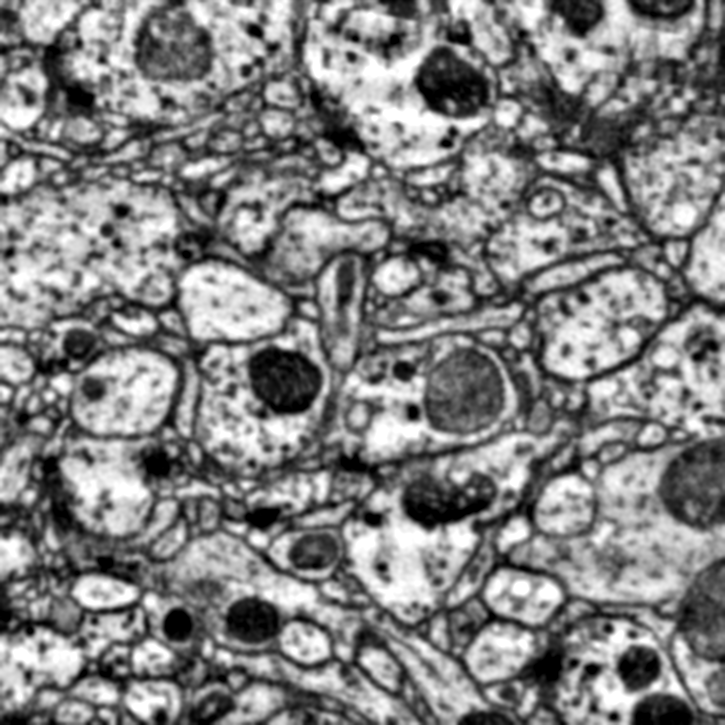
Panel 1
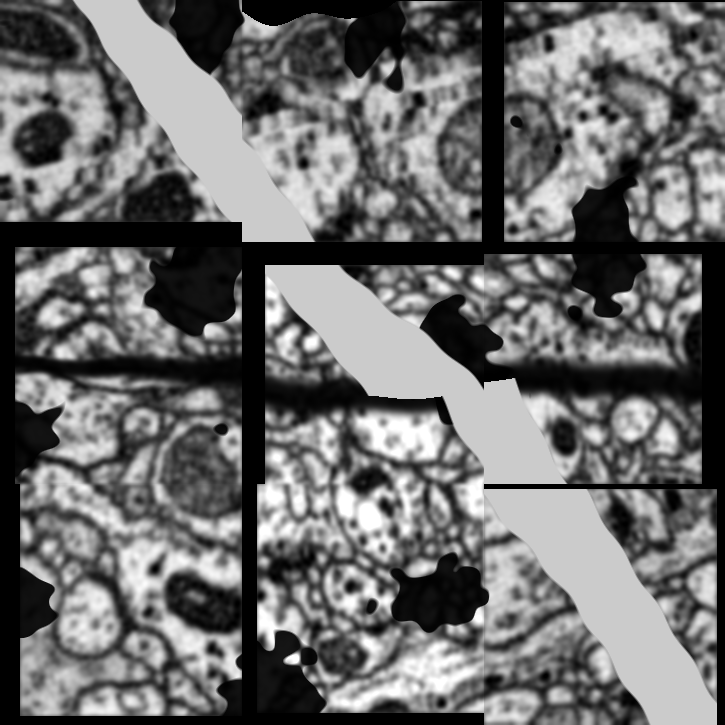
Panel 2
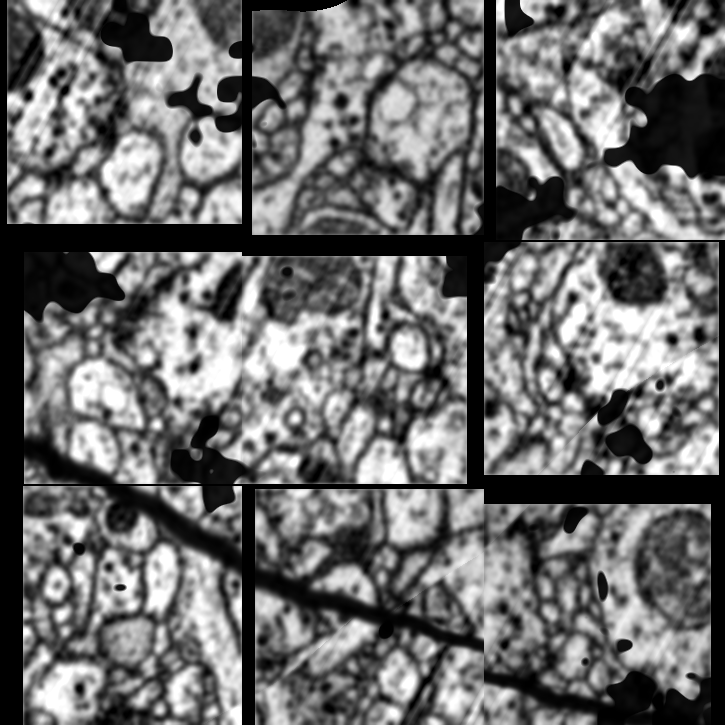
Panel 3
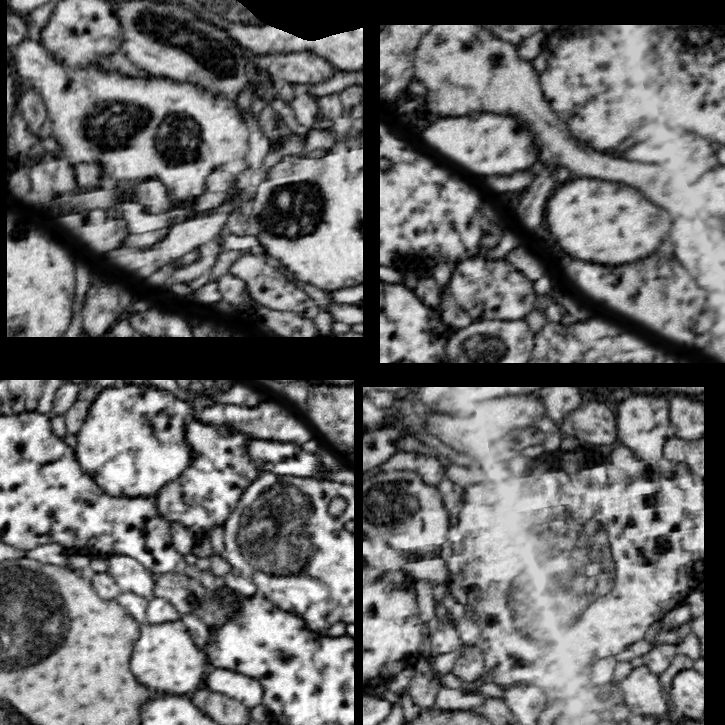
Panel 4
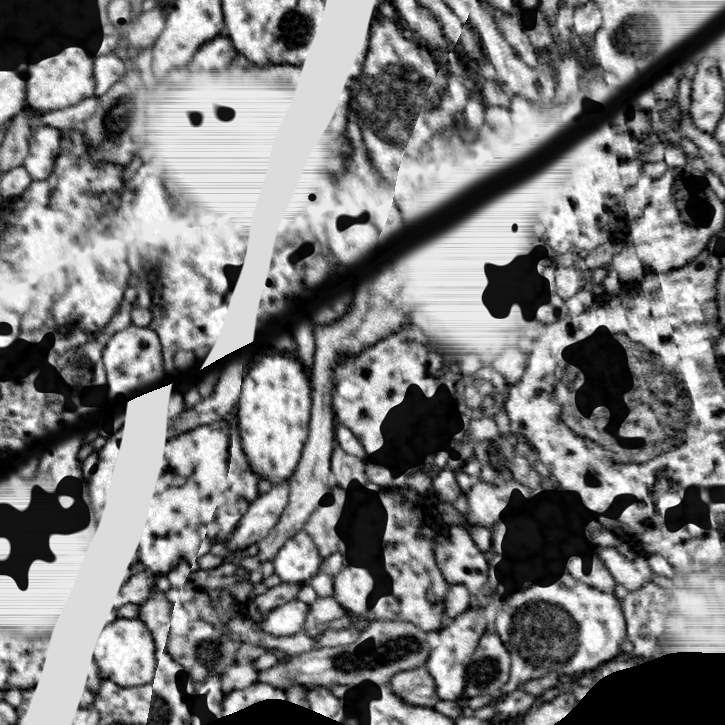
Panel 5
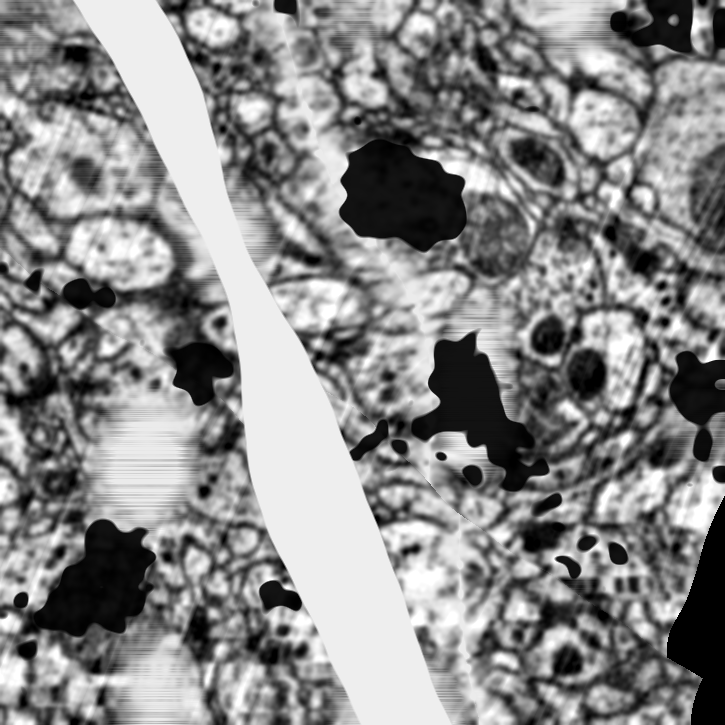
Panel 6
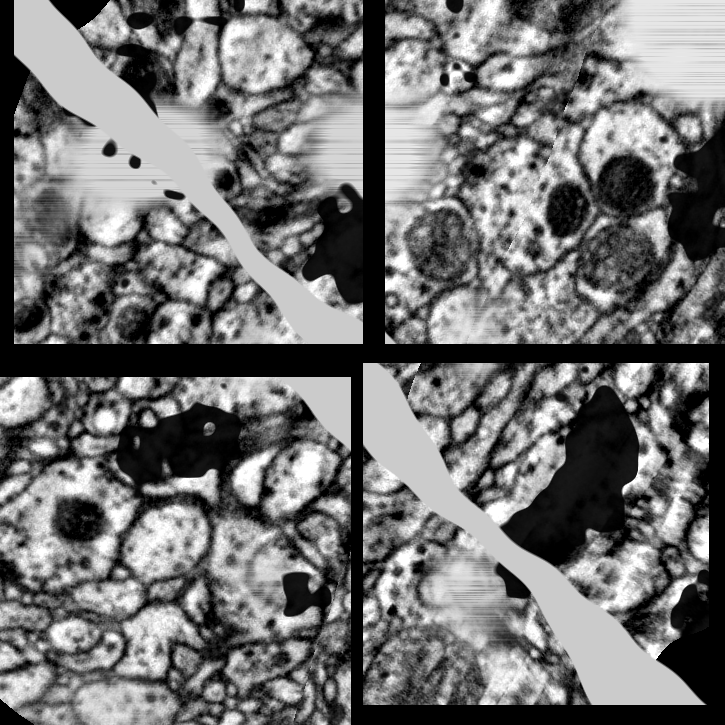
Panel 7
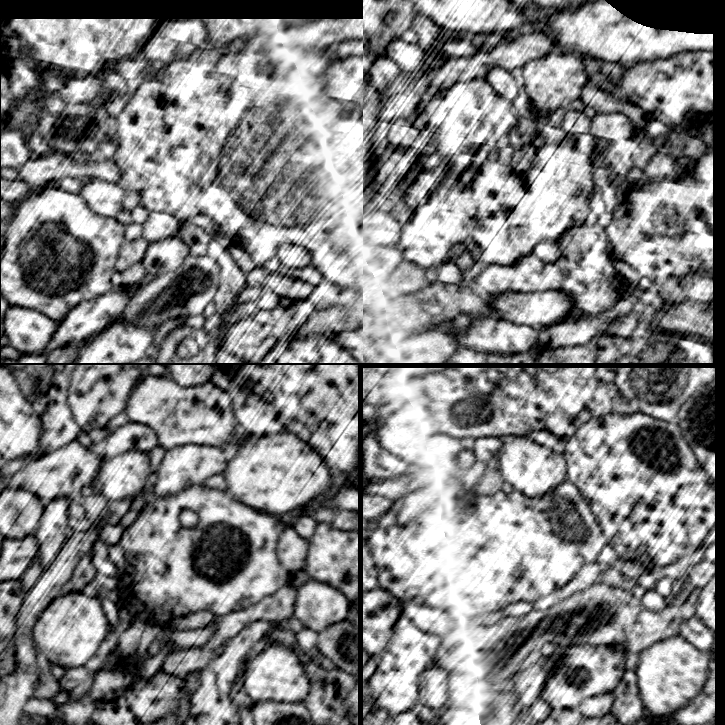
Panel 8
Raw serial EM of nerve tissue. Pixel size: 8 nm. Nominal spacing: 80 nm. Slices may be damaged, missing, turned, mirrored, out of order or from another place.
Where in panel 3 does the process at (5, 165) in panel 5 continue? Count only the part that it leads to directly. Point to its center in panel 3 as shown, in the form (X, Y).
(231, 14)

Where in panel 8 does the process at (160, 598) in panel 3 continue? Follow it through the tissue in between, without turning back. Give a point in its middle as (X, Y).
(276, 675)

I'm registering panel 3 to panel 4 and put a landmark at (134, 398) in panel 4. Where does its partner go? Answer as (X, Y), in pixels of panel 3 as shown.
(464, 108)

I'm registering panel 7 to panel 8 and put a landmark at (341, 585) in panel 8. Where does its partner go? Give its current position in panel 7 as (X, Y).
(138, 415)

